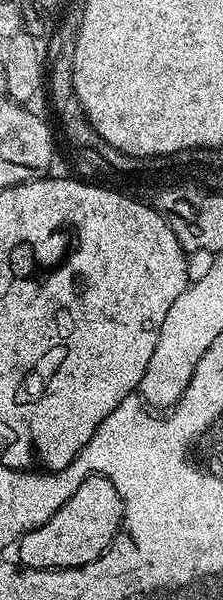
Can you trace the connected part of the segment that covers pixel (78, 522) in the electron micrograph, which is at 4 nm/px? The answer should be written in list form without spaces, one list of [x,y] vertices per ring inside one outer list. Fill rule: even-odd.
[[[101,473],[90,474],[81,481],[71,499],[49,517],[48,523],[26,533],[26,541],[16,556],[21,564],[30,569],[75,569],[84,563],[92,563],[106,553],[104,543],[109,542],[118,533],[124,513],[125,505],[122,496],[116,491],[115,484]]]

